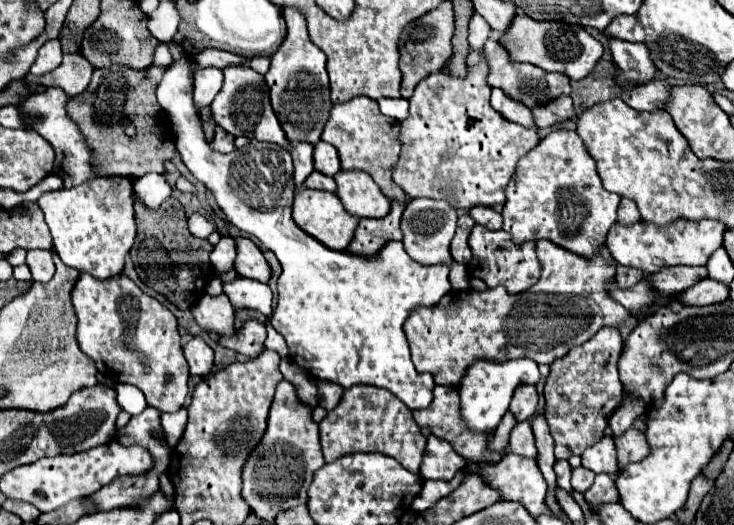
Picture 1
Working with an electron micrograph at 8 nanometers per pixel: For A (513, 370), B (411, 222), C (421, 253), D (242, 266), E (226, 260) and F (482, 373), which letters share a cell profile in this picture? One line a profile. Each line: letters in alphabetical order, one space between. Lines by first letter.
A F
B C
D
E

